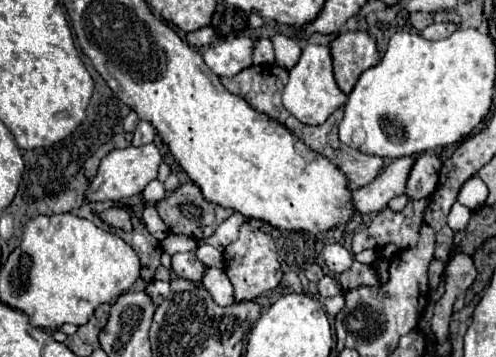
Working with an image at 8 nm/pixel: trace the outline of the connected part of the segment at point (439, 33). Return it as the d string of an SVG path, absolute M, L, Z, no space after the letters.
M433 23L433 25L425 27L425 29L421 31L421 35L423 35L425 39L435 41L435 39L445 39L445 37L449 37L455 29L457 29L455 23Z

